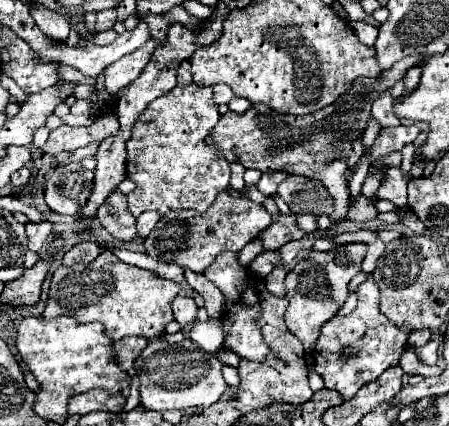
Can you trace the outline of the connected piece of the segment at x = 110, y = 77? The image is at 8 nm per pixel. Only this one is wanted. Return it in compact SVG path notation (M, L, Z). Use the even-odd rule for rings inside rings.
M149 40L141 48L137 48L137 52L125 54L117 62L109 64L109 68L105 68L105 72L103 72L107 92L117 94L121 88L129 86L149 64L149 60L153 56L153 48L155 48L155 40Z

